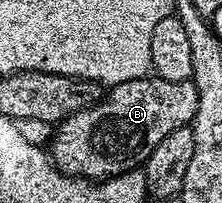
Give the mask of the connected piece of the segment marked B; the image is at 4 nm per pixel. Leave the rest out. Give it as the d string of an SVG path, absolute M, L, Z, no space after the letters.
M148 74L140 80L130 80L110 85L109 91L93 106L65 118L54 129L55 137L49 143L51 163L57 165L66 176L77 176L81 180L98 182L132 172L147 163L149 154L173 130L190 125L197 114L197 86L192 80L165 82L160 76Z

